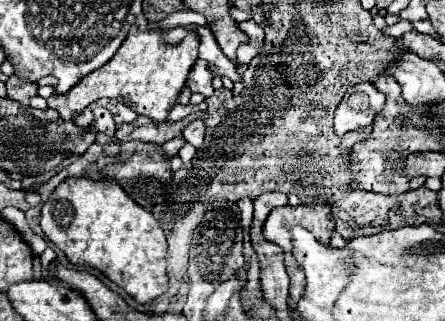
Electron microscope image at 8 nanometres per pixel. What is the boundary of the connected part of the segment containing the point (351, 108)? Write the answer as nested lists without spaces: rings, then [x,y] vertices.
[[[358,83],[348,87],[334,117],[336,135],[372,125],[372,119],[382,109],[382,103],[384,97],[372,87],[372,83]]]

